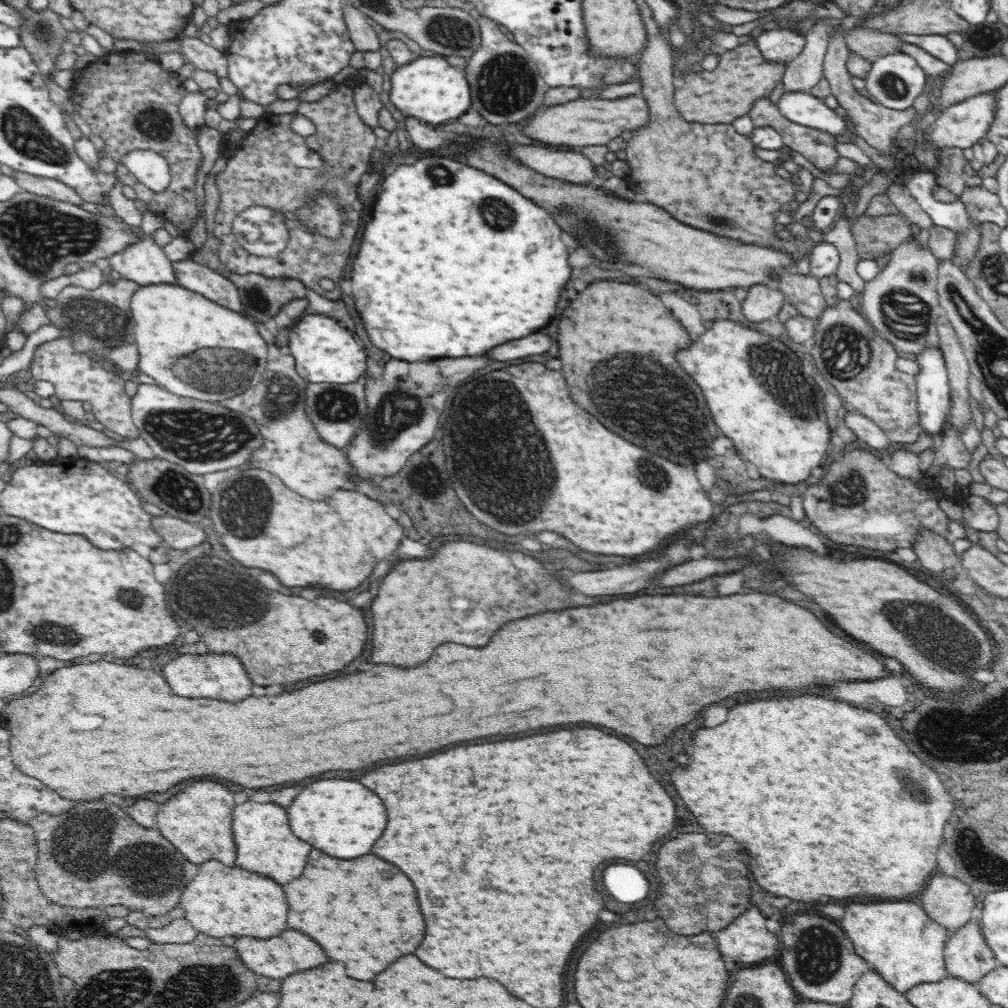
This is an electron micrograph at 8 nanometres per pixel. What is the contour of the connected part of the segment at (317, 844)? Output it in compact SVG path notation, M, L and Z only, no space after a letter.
M334 778L334 780L320 780L306 786L288 808L288 814L290 814L290 828L298 838L306 840L314 848L334 858L344 858L344 860L368 854L368 846L372 846L372 842L380 838L380 830L384 830L384 806L376 802L376 794L372 794L370 790L366 790L366 786L360 786L360 782L354 780Z

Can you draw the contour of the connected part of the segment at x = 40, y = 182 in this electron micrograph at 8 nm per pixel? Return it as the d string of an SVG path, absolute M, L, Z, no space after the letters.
M14 171L13 179L18 183L22 191L53 198L60 202L69 202L79 207L84 204L82 195L74 187L66 186L59 180L16 171Z

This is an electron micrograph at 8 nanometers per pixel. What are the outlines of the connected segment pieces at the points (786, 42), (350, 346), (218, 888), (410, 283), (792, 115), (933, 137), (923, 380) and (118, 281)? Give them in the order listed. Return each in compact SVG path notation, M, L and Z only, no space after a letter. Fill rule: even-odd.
M768 26L755 34L755 41L766 60L790 62L804 51L805 36L790 27Z
M306 316L300 326L294 326L296 332L289 334L289 350L296 360L300 376L310 383L328 383L347 385L356 382L366 372L366 354L354 340L354 336L342 328L336 320L326 316Z
M204 861L198 868L196 876L184 887L179 902L184 907L184 917L196 932L214 938L235 936L257 939L274 938L284 932L284 894L280 894L280 886L276 886L276 882L268 882L268 878L252 878L252 874L240 874L244 870L226 866L220 861Z
M422 158L410 166L398 166L390 176L384 178L382 192L374 204L374 216L364 228L362 242L352 262L352 298L374 346L386 350L394 358L408 362L424 362L430 358L480 356L498 344L534 334L552 320L552 316L556 314L558 296L564 284L568 282L572 270L568 266L568 246L564 237L563 230L555 218L552 218L551 213L495 175L488 176L482 170L448 158Z
M786 91L776 105L791 122L832 134L833 137L849 136L849 124L845 117L836 115L832 108L824 104L823 99L810 92Z
M989 92L966 98L940 111L926 139L939 149L945 146L971 148L978 140L986 139L992 115L993 98Z
M939 345L924 348L916 355L915 361L919 364L916 394L920 427L922 432L935 436L939 442L950 410L950 379L946 361Z
M112 276L98 288L84 289L76 285L65 286L51 302L49 317L74 338L76 349L103 356L121 371L137 372L139 352L133 340L130 318L131 298L139 289L137 282Z

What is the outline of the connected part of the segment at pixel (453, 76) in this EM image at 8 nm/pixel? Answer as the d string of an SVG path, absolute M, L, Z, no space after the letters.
M436 55L428 58L416 57L410 64L400 66L390 76L392 85L389 98L392 104L400 112L430 124L442 124L468 112L472 96L470 86L464 78L465 72L460 72L448 62L447 58Z

